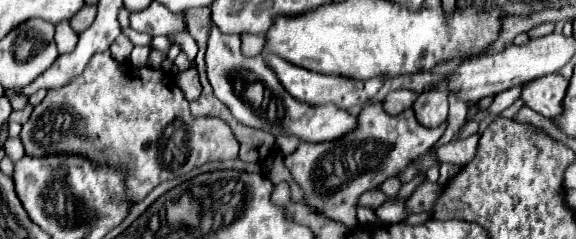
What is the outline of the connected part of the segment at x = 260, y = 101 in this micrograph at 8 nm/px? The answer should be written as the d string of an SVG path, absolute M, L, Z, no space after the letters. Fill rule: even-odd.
M210 22L210 34L206 42L206 76L214 88L218 100L222 100L234 118L250 128L270 132L272 136L298 136L304 142L328 142L338 140L344 134L356 130L356 118L340 108L332 108L332 104L322 104L320 108L312 108L308 104L300 104L292 100L280 82L276 82L274 72L264 64L262 56L248 58L240 50L238 36L224 36L214 22Z

